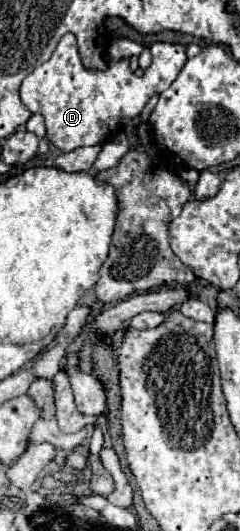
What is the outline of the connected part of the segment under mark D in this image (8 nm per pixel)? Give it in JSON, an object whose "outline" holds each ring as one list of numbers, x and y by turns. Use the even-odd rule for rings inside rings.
{"outline":[[65,35,55,53,47,63,37,67,25,77,21,85,21,101,33,111,45,117,47,139,61,151,73,151,83,145,97,145,111,139,129,119,137,117,145,103,155,95,163,93,179,75,187,61,185,47,173,43,151,45,151,67,137,77,129,69,129,59,113,63,107,59,105,71,89,71,83,67,77,53,75,35]]}

